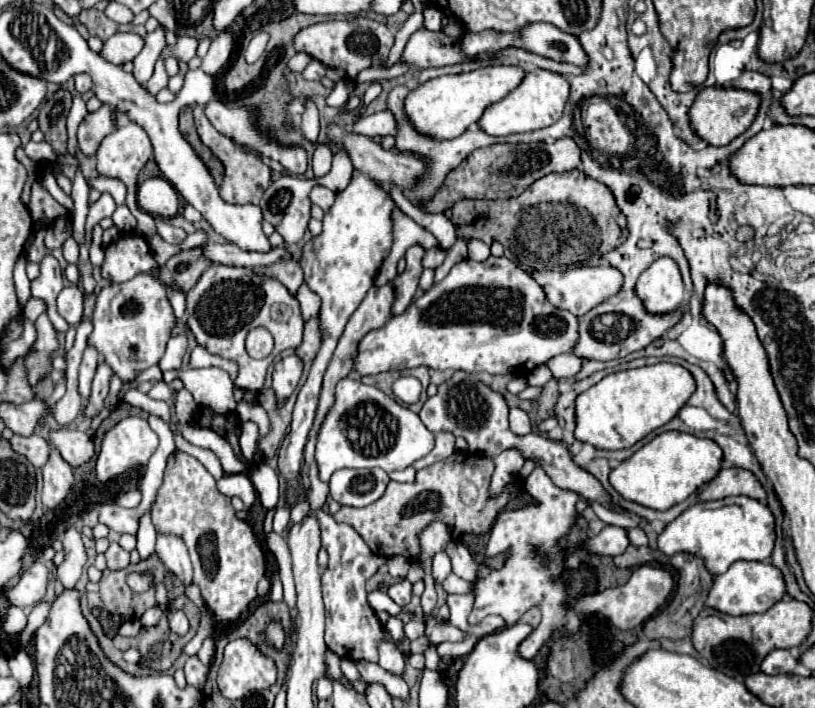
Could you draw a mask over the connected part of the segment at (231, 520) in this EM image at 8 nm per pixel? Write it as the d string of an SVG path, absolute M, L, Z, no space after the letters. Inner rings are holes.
M175 450L169 456L163 484L157 492L157 500L151 510L151 518L153 518L157 532L169 532L169 534L183 536L183 540L189 548L191 562L193 562L193 580L191 582L195 586L199 586L205 606L213 614L215 628L223 630L225 626L235 622L257 596L257 582L265 574L265 554L263 554L253 530L249 528L249 524L245 524L243 520L239 520L235 516L235 510L231 508L231 500L217 492L215 478L207 472L207 468L197 458L193 458L181 450Z

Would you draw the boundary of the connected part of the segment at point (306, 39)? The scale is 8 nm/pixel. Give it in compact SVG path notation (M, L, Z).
M357 16L357 18L349 18L349 20L329 20L329 22L319 22L319 24L307 26L295 34L293 48L297 52L313 54L317 60L321 60L327 66L345 68L347 74L353 78L369 66L385 64L389 50L393 46L393 40L395 40L395 34L385 24L375 22L371 18Z

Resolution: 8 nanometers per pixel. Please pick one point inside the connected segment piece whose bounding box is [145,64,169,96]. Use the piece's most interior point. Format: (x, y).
(159, 80)

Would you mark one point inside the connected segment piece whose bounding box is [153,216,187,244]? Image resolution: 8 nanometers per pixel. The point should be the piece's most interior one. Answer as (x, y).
(169, 233)

